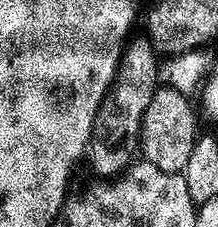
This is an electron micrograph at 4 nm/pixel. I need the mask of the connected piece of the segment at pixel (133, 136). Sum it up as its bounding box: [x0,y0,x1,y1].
[85,43,161,179]

